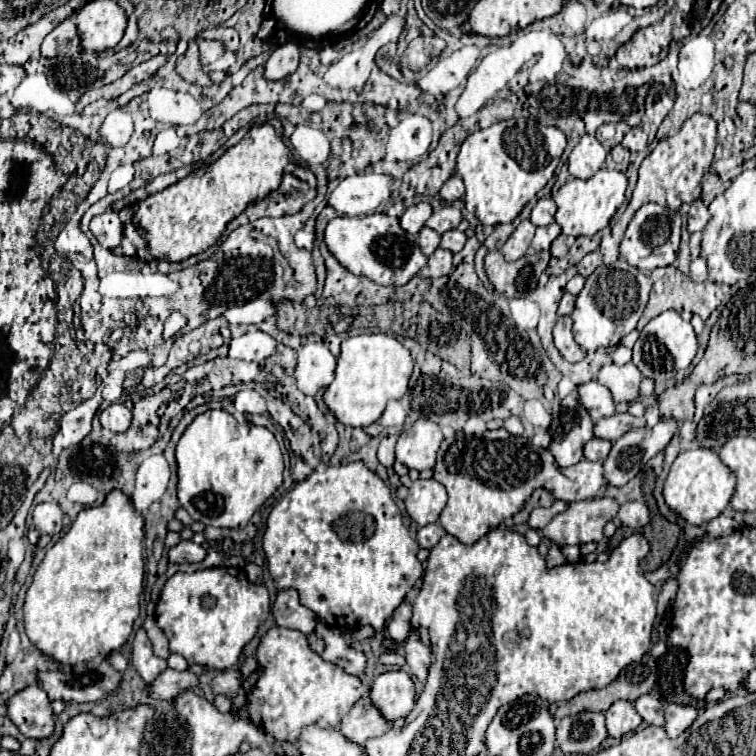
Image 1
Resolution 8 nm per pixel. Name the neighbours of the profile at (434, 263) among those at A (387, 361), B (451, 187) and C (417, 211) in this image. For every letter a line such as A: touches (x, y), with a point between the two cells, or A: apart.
A: apart
B: apart
C: apart

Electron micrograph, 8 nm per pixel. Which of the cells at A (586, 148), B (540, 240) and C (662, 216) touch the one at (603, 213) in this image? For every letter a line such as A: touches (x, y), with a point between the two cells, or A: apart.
A: touches (589, 177)
B: touches (559, 225)
C: apart

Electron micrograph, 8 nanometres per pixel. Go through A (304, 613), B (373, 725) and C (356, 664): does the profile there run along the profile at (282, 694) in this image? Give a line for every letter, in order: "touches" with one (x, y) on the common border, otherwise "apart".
A: touches (291, 629)
B: touches (350, 708)
C: touches (340, 667)

